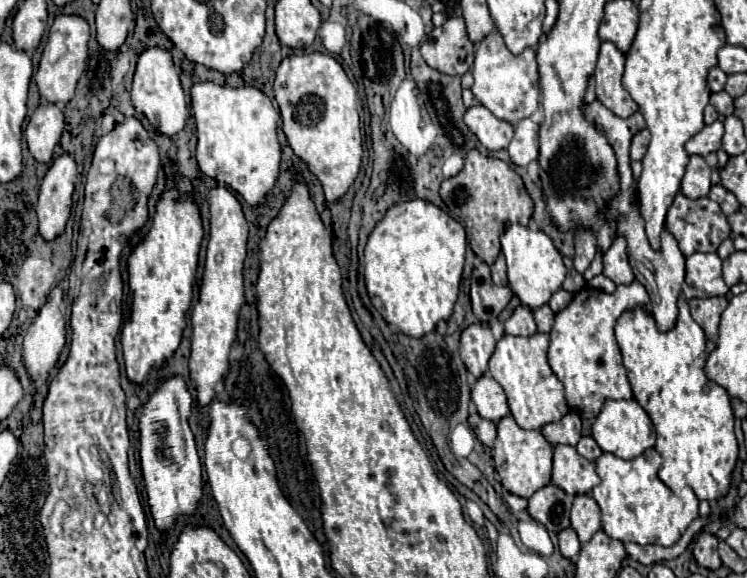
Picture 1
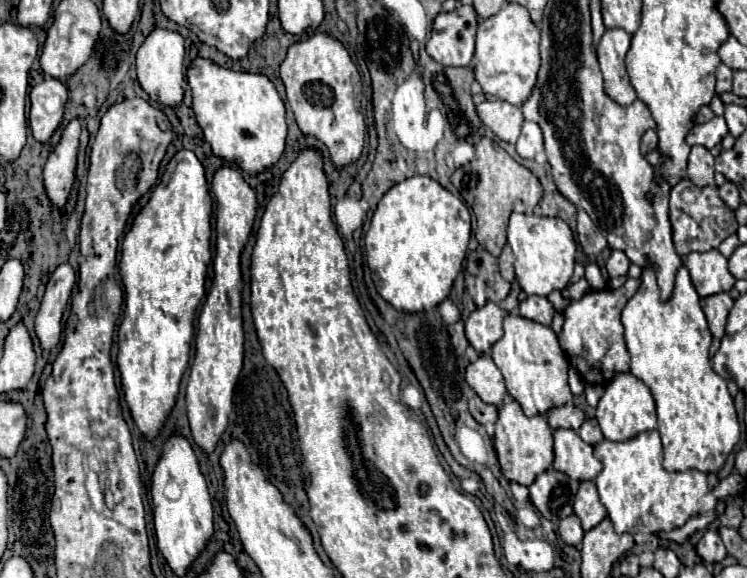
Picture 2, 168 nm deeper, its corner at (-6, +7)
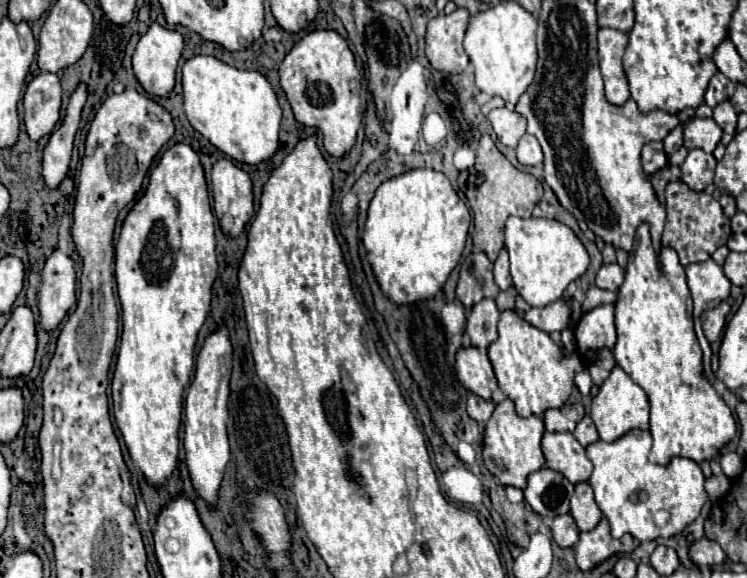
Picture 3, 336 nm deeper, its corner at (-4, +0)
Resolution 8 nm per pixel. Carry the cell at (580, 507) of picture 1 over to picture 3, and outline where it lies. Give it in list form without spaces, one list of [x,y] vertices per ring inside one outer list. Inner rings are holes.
[[[588,483],[576,485],[574,499],[570,499],[570,515],[574,517],[580,531],[590,531],[600,523],[602,511],[598,511],[592,487]]]

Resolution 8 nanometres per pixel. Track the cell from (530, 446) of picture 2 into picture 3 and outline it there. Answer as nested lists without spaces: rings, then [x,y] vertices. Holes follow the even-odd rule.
[[[504,399],[496,405],[492,417],[486,423],[484,439],[482,439],[482,459],[486,469],[498,477],[502,485],[512,485],[518,489],[526,487],[526,479],[530,473],[542,469],[546,465],[544,453],[540,449],[540,439],[544,435],[544,421],[538,415],[518,417],[514,411],[514,403]]]

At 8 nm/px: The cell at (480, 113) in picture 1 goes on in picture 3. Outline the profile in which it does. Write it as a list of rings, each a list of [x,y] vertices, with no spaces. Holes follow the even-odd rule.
[[[506,107],[492,109],[488,119],[490,119],[500,143],[504,143],[506,147],[516,147],[520,137],[526,133],[526,117],[518,115],[516,111],[510,111]]]

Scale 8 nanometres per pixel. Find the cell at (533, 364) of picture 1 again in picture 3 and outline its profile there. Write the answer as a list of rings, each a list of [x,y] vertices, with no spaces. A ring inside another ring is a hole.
[[[510,309],[500,315],[498,339],[488,347],[488,357],[494,367],[498,387],[514,401],[520,417],[528,417],[530,413],[542,415],[546,409],[562,407],[574,389],[574,373],[585,369],[578,353],[566,357],[548,333],[526,323]]]

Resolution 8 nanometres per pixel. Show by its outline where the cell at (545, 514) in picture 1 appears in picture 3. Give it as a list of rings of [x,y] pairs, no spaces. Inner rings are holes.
[[[542,467],[528,475],[528,485],[524,487],[524,497],[538,515],[556,517],[570,511],[570,497],[574,485],[558,471]]]

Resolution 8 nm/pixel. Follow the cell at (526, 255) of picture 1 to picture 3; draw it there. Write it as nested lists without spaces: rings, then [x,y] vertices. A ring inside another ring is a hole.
[[[508,217],[504,247],[510,253],[510,271],[516,291],[530,307],[546,307],[562,297],[566,287],[586,273],[590,265],[588,251],[570,227],[542,217]]]

